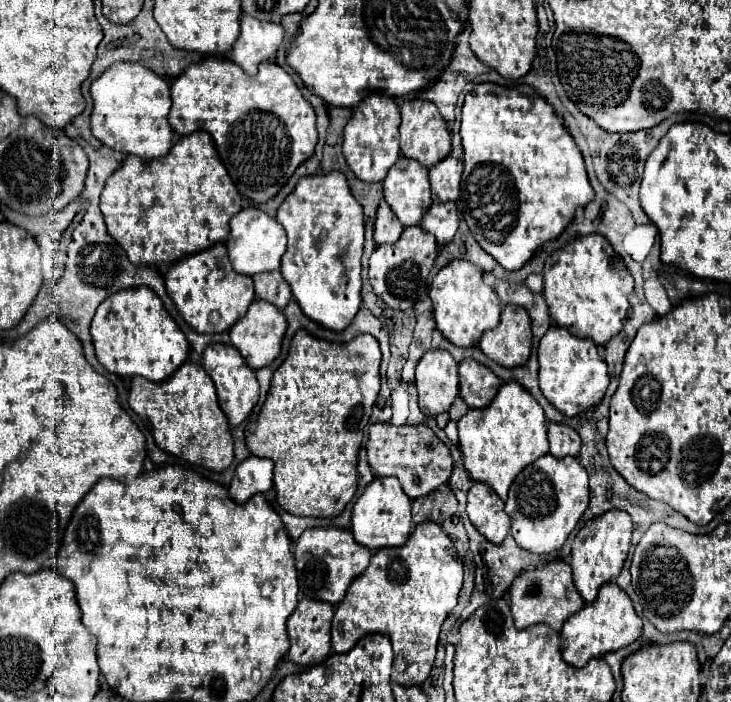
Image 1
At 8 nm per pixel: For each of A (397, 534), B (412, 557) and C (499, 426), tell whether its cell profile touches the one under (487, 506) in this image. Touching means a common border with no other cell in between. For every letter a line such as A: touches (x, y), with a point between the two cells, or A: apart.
A: apart
B: apart
C: touches (491, 488)

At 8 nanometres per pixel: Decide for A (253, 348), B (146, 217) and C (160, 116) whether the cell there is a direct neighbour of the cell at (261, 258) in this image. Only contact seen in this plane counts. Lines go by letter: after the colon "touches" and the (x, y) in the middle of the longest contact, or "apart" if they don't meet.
A: apart
B: touches (229, 222)
C: apart

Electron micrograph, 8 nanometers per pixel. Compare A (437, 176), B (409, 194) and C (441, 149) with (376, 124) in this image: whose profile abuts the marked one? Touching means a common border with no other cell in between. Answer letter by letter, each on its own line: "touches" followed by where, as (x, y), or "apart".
A: apart
B: touches (390, 168)
C: touches (398, 130)

